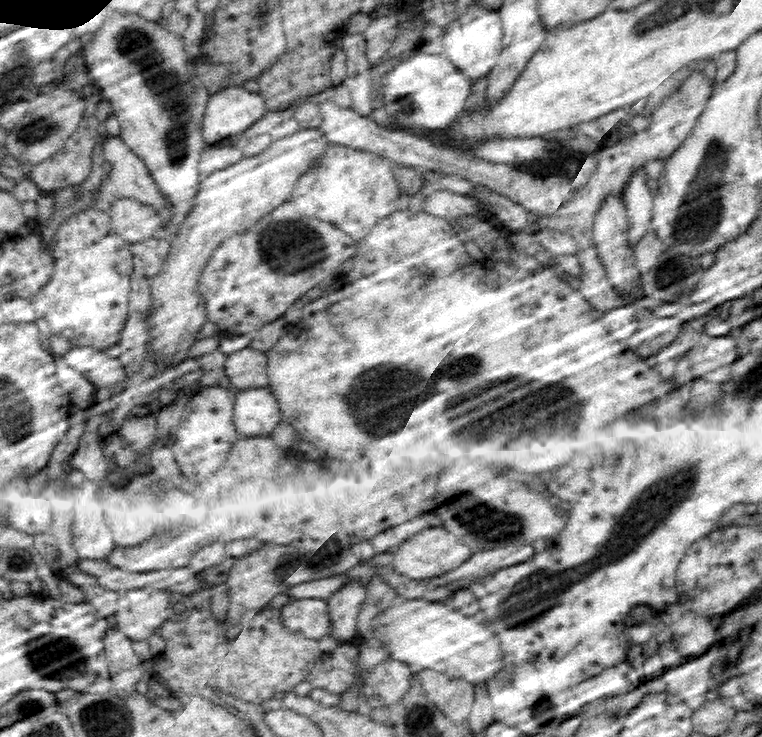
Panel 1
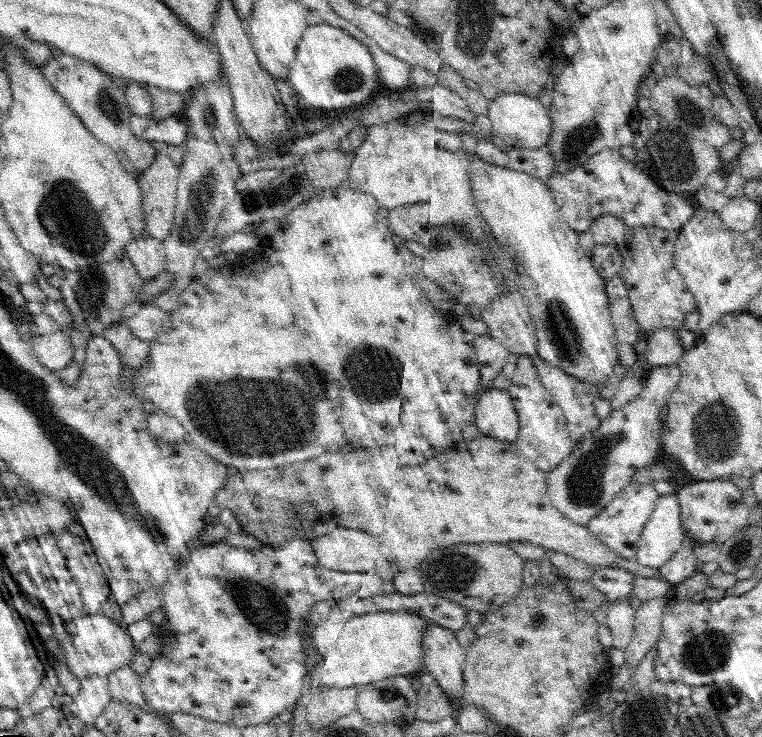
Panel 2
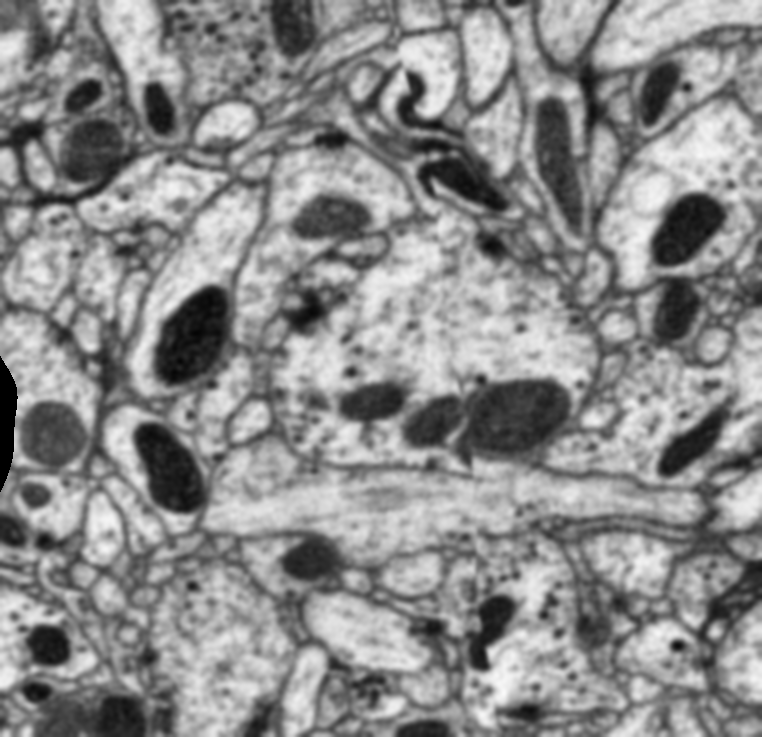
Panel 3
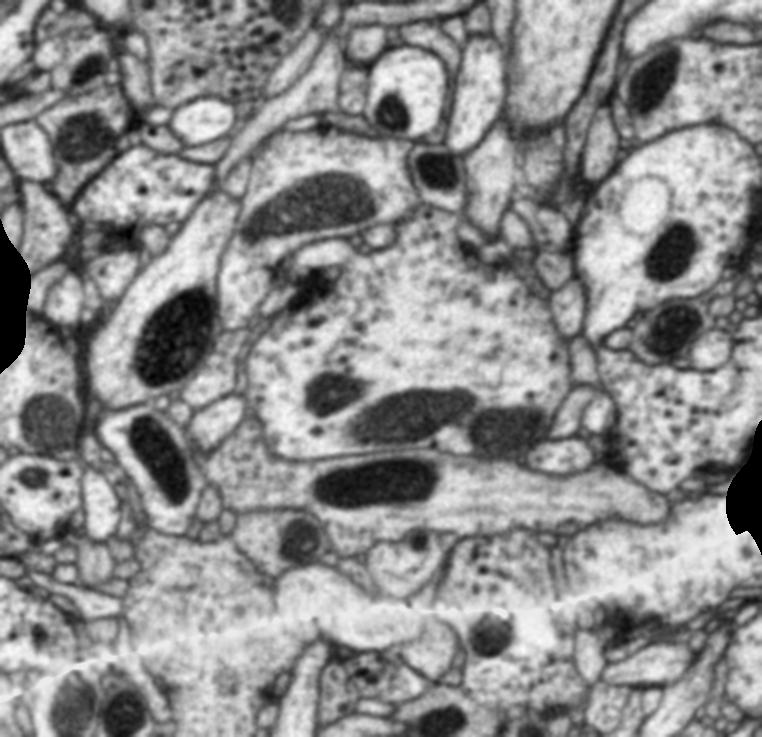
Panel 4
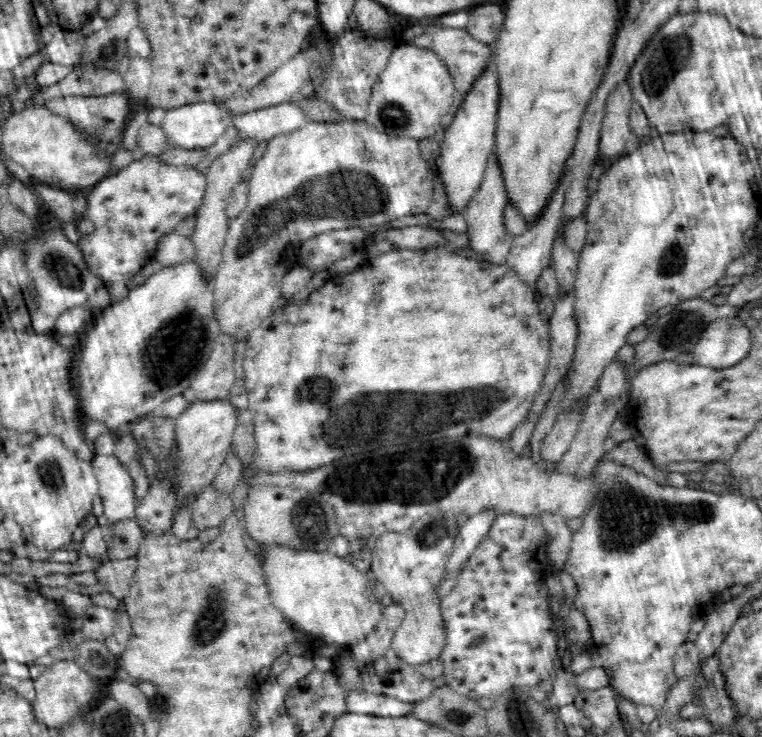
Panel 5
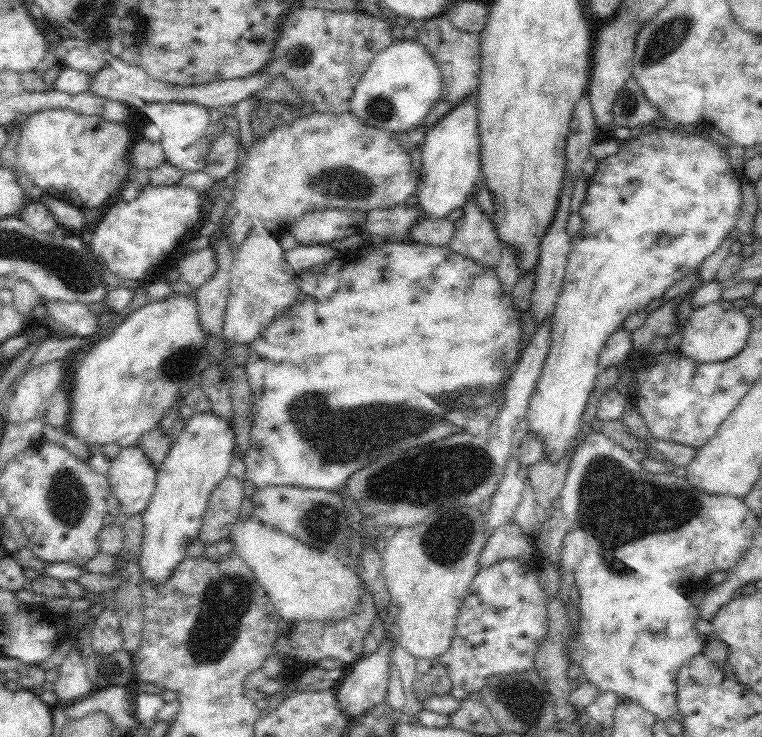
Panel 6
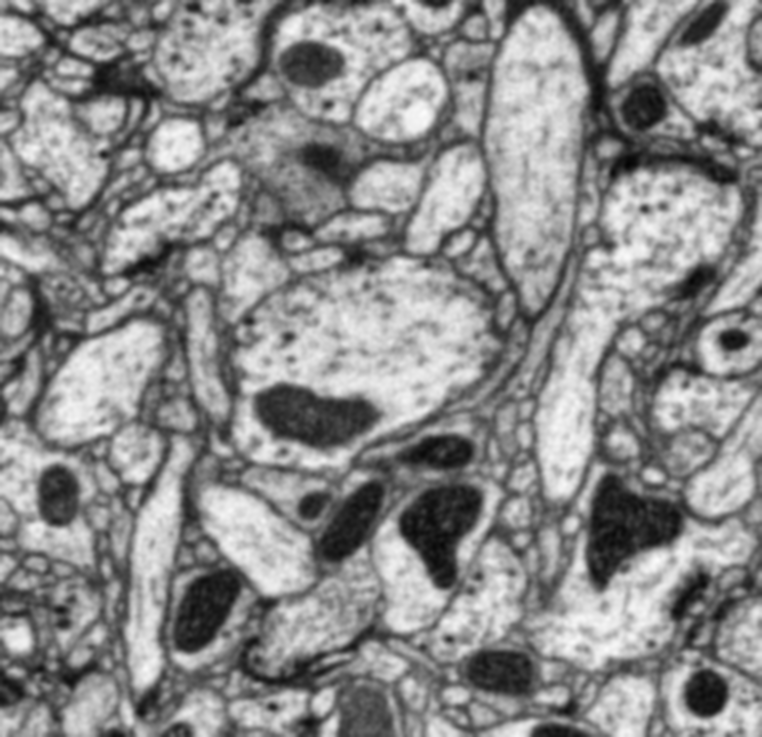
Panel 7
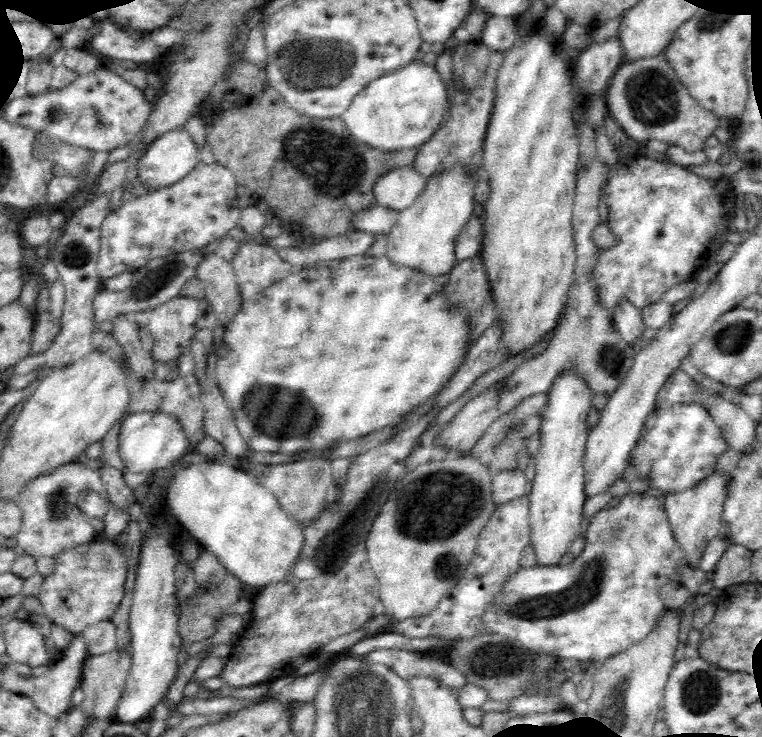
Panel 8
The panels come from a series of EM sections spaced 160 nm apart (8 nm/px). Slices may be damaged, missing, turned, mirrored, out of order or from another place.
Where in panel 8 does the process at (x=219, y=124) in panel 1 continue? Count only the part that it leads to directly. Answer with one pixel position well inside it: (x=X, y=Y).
(x=168, y=160)

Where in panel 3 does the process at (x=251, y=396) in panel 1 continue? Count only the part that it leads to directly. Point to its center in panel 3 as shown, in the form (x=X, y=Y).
(x=255, y=420)

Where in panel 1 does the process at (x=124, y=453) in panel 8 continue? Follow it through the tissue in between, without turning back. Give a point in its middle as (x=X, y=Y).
(x=91, y=539)

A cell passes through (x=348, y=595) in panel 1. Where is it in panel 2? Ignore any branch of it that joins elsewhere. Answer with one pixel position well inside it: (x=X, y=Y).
(x=443, y=656)

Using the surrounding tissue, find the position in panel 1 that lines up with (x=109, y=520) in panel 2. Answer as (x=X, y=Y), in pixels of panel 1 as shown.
(x=673, y=519)

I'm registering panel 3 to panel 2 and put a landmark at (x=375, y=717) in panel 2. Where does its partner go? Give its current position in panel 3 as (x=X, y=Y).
(x=385, y=716)

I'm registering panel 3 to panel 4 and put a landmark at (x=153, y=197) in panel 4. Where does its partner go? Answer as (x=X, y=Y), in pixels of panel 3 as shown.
(x=163, y=207)

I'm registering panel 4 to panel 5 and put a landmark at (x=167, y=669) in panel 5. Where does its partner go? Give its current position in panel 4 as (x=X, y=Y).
(x=175, y=665)

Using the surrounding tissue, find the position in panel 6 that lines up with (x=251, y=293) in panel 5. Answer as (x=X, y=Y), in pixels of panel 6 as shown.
(x=262, y=303)

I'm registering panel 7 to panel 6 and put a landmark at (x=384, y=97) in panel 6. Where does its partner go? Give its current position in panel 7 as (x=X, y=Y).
(x=395, y=107)

